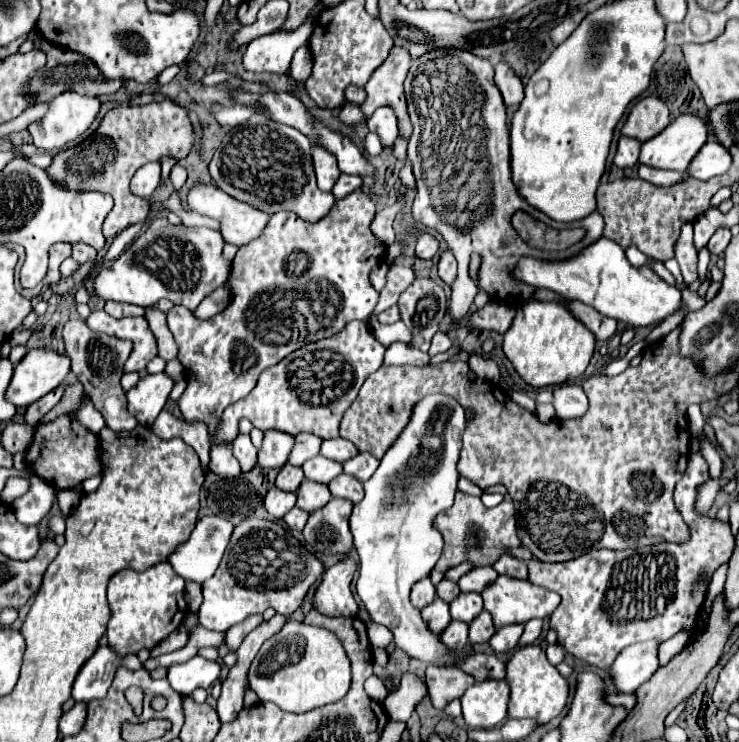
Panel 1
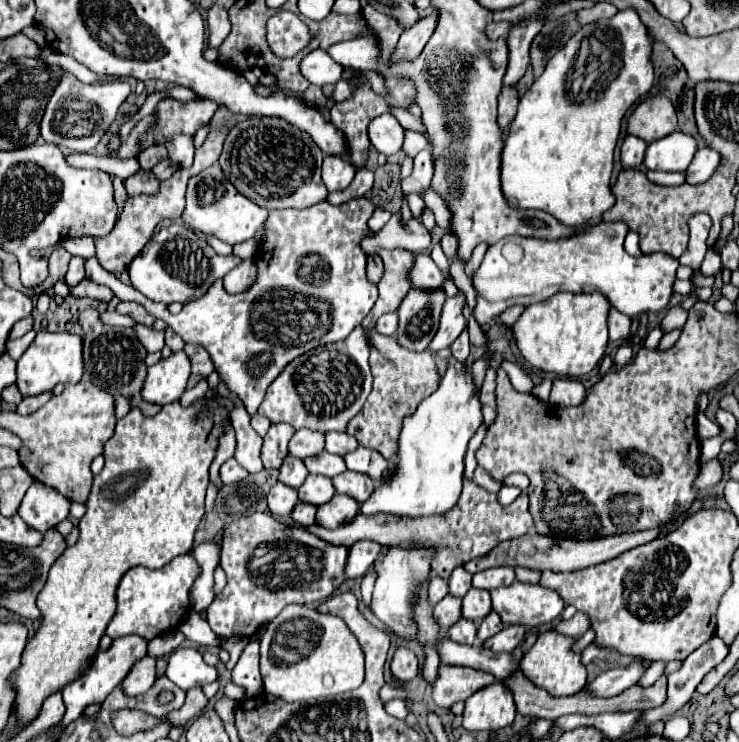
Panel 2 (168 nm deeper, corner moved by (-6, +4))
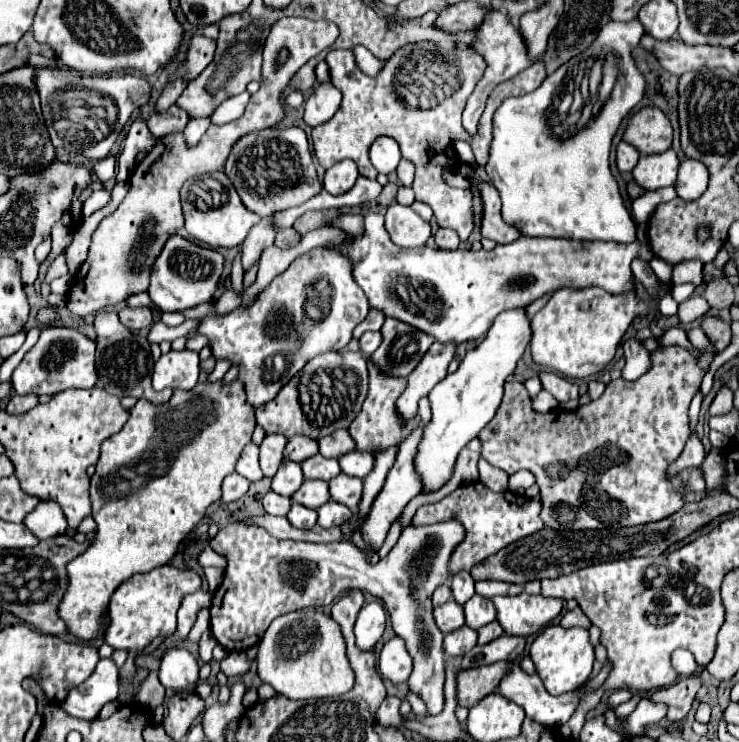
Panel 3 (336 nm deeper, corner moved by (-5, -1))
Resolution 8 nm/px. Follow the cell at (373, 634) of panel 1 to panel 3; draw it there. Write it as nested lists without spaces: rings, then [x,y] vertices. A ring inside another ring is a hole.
[[[399,636],[391,638],[379,654],[381,676],[391,680],[393,684],[403,684],[409,680],[411,670],[413,670],[413,658],[409,656],[405,642]]]

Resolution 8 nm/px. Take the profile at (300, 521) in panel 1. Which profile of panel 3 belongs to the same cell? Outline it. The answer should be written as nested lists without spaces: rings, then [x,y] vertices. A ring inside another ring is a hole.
[[[293,502],[289,514],[287,514],[287,520],[295,526],[295,528],[313,528],[317,524],[317,512],[315,510],[309,510],[297,502]]]

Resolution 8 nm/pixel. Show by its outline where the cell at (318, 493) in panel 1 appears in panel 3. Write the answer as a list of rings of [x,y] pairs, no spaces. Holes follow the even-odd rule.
[[[305,480],[303,486],[293,494],[293,500],[307,508],[321,508],[325,502],[329,502],[329,486],[325,480]]]

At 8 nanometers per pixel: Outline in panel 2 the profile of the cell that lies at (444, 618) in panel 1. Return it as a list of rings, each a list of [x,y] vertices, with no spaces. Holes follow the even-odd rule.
[[[446,595],[442,601],[434,605],[434,619],[440,623],[442,635],[462,617],[462,601],[454,595]]]

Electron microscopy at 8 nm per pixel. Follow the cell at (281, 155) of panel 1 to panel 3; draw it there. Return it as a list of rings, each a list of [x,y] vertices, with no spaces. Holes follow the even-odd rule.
[[[299,126],[269,128],[241,136],[229,152],[225,174],[233,182],[243,204],[261,218],[267,218],[279,210],[301,206],[323,190],[323,184],[317,178],[307,134]]]

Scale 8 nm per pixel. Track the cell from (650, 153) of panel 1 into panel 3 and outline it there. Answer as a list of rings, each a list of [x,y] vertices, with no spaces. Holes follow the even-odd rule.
[[[673,148],[665,150],[663,154],[653,156],[641,156],[639,164],[633,170],[633,178],[639,186],[645,190],[655,190],[663,186],[673,186],[677,180],[679,170],[679,158]]]

